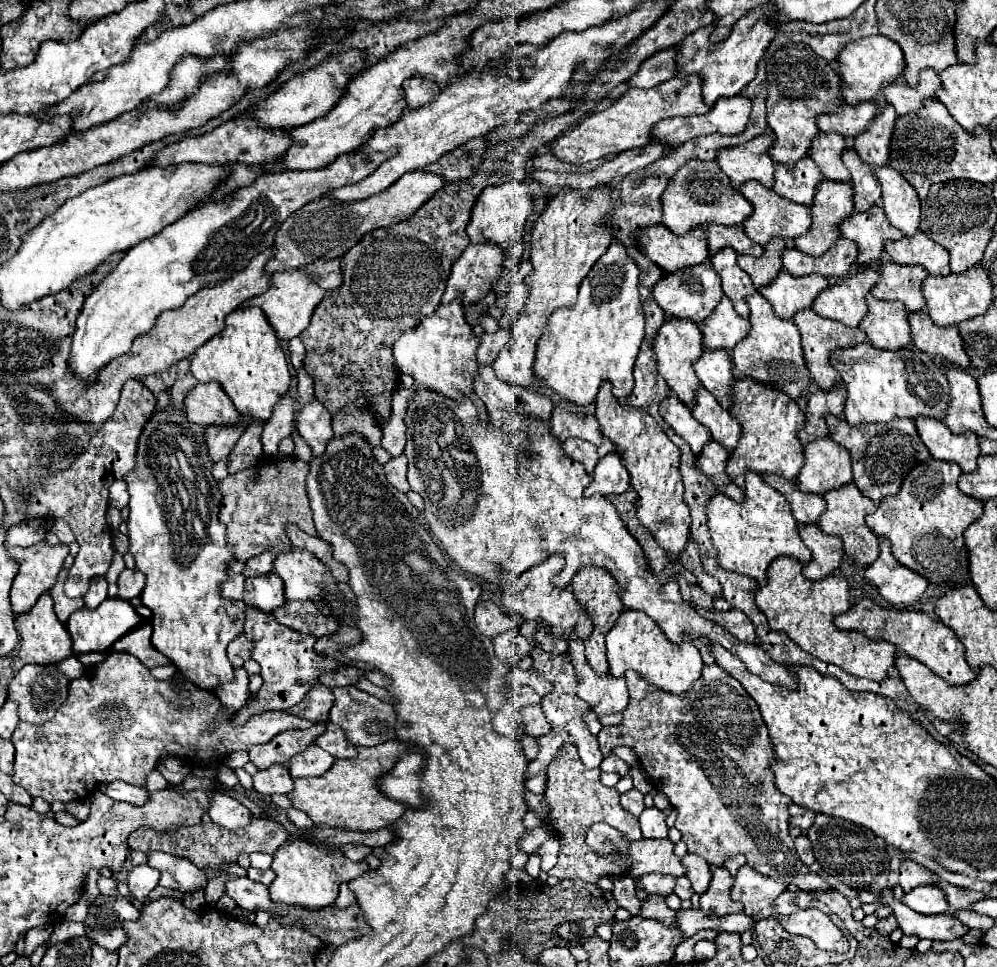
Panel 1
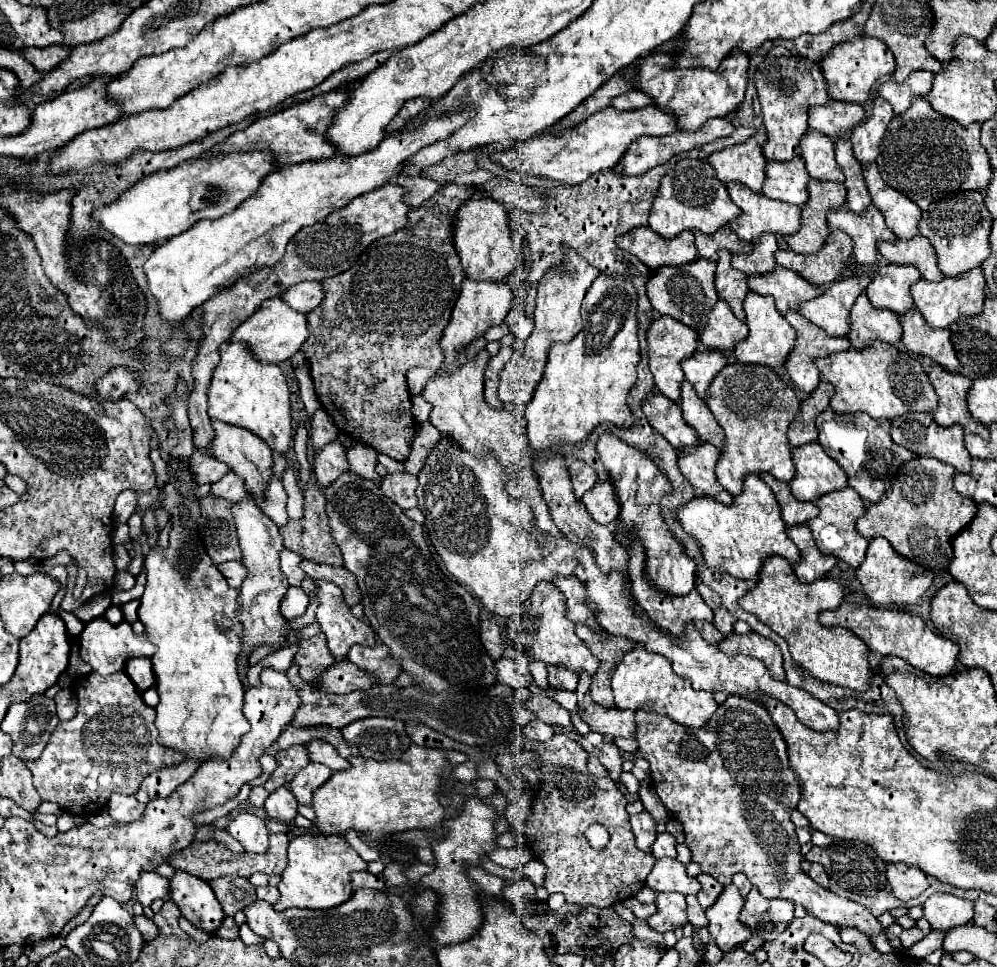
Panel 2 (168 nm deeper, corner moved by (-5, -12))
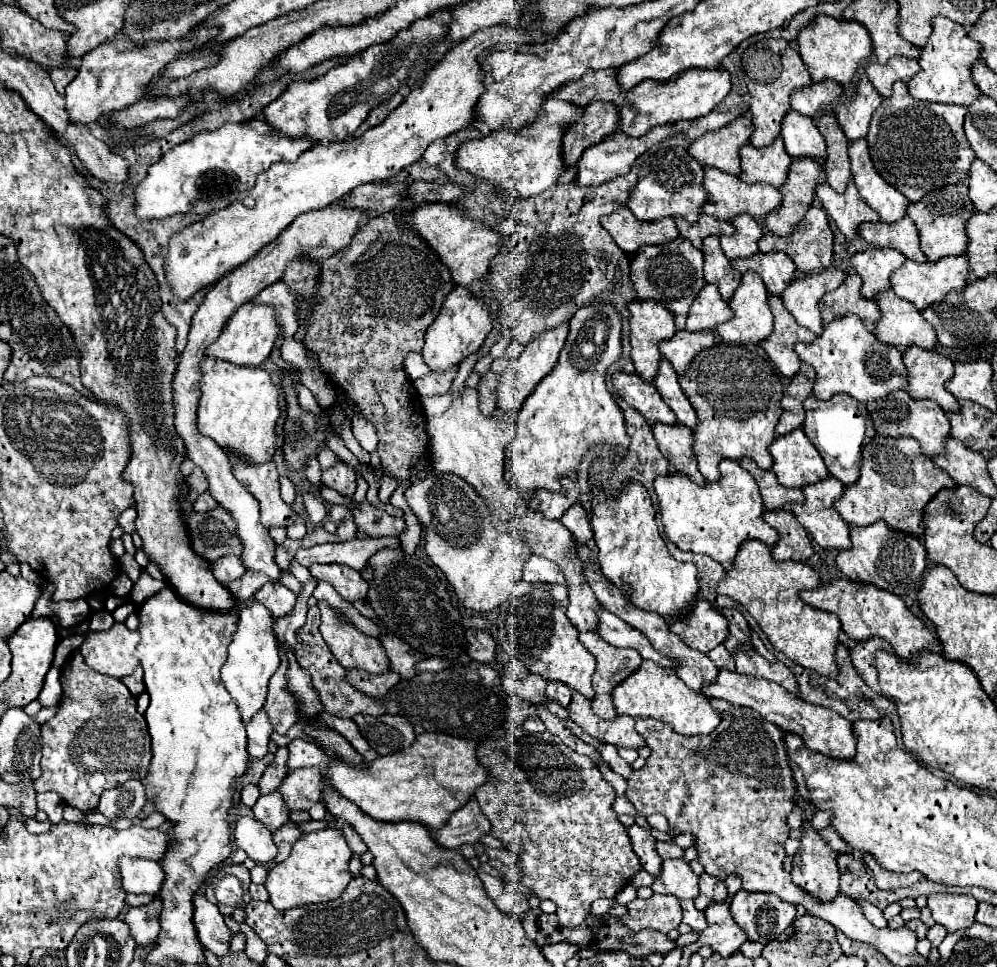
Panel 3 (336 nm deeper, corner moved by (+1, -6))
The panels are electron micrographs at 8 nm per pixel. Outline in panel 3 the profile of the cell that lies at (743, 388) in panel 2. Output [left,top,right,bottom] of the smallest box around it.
[678,343,782,481]

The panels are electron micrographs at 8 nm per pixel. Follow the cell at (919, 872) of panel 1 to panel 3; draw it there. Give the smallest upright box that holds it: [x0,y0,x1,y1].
[862,853,922,891]

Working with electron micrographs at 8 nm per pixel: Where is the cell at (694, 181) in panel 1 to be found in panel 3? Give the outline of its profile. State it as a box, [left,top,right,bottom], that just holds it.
[626,147,706,223]

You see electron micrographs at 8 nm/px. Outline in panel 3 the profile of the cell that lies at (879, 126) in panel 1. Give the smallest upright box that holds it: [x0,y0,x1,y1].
[834,75,882,141]

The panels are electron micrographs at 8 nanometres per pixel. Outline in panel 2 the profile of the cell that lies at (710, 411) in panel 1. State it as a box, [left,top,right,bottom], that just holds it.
[680,381,724,449]

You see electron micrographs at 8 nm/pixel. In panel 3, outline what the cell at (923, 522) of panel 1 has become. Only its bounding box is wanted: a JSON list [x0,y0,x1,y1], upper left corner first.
[834,435,954,537]

